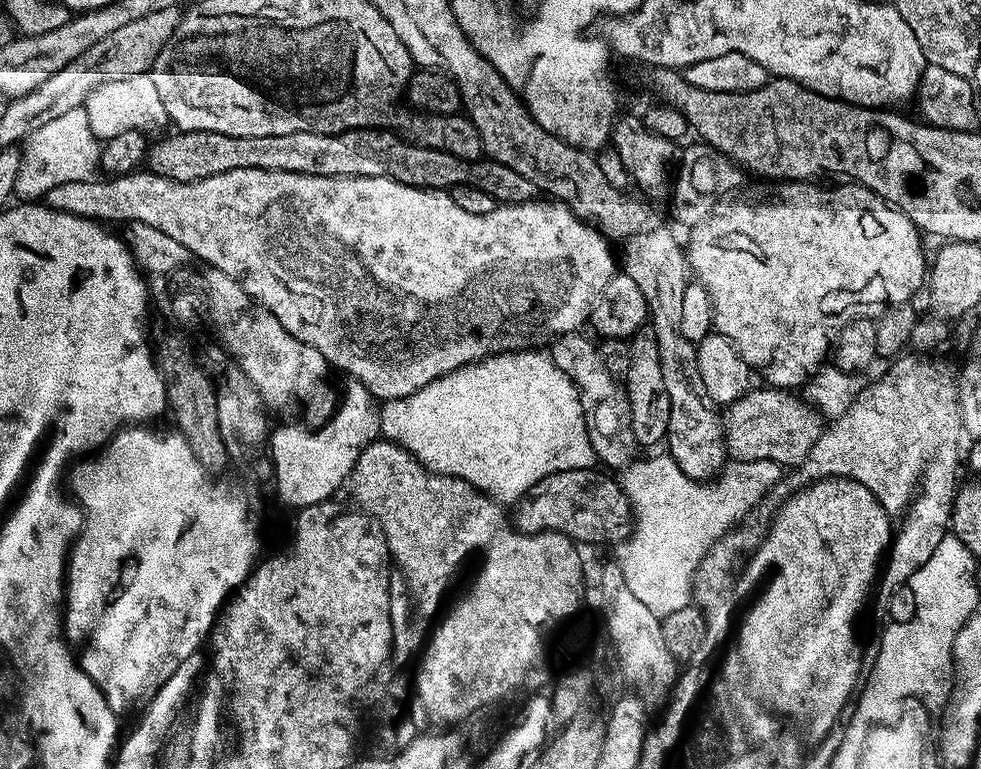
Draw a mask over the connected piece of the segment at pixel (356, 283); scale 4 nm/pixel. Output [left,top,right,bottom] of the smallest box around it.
[46,168,618,402]

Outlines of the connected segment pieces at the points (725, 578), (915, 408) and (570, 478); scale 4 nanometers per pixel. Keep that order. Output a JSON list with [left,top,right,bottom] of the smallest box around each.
[[691,502,774,648],[792,354,962,598],[510,467,632,546]]

